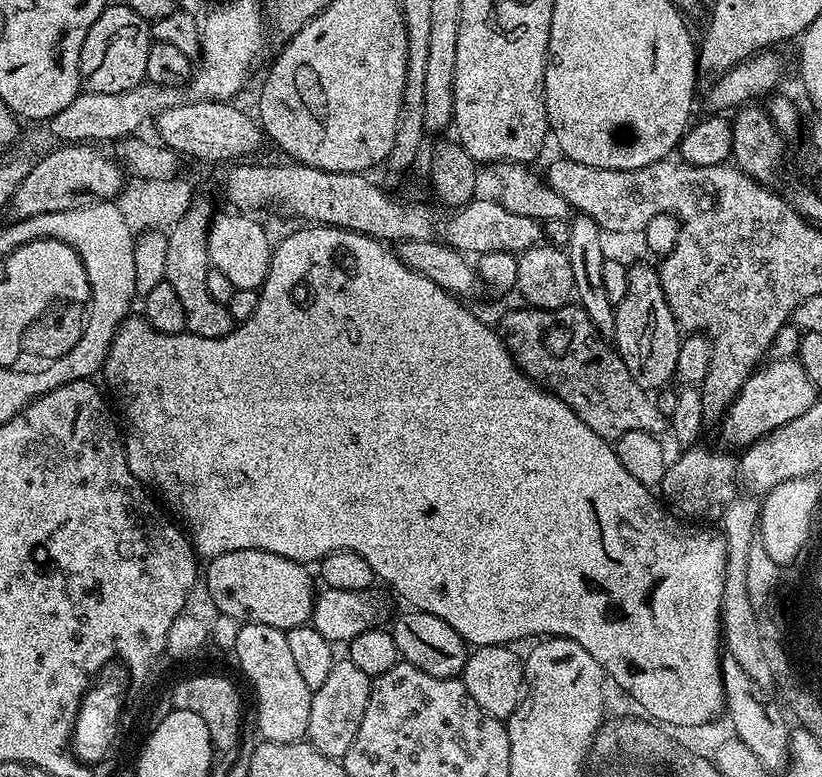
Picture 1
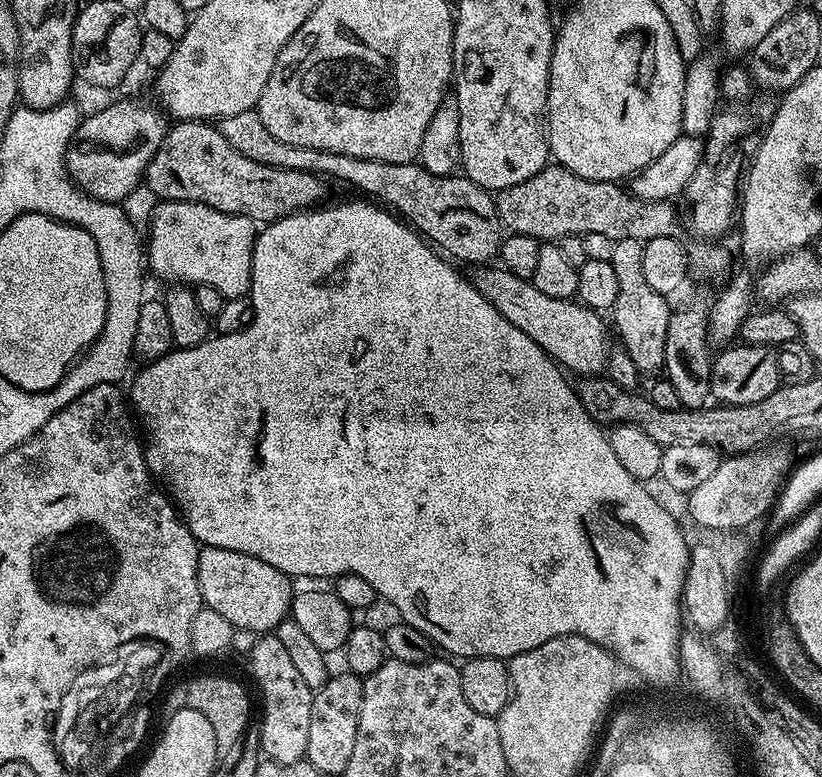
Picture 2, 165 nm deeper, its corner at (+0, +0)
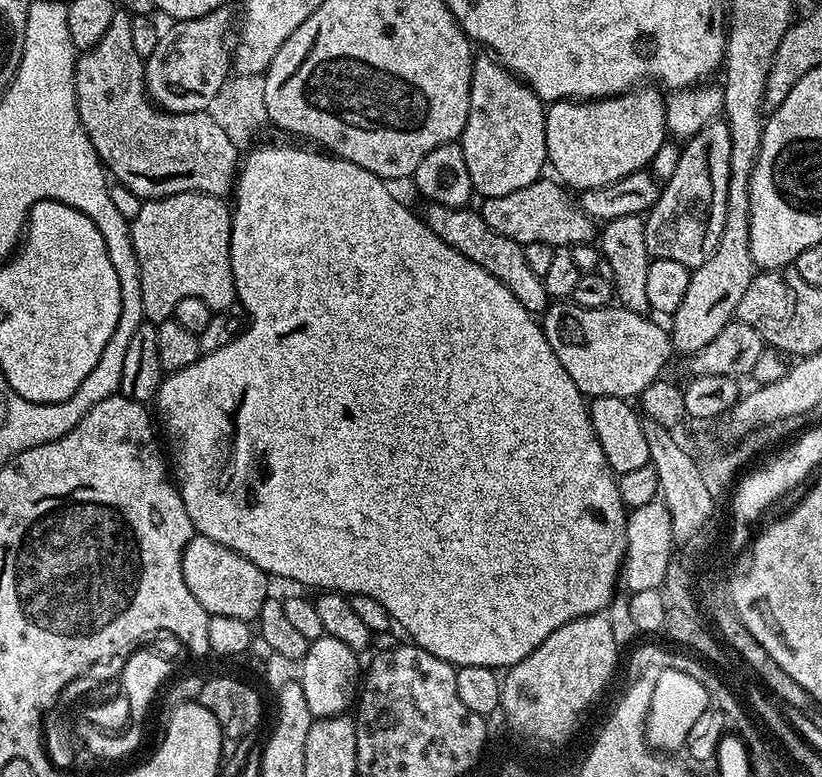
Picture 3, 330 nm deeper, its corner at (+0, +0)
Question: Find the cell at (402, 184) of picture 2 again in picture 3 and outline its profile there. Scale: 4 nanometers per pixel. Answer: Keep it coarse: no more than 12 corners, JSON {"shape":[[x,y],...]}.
{"shape":[[428,204],[424,223],[494,274],[528,312],[550,303],[521,244],[471,207]]}

